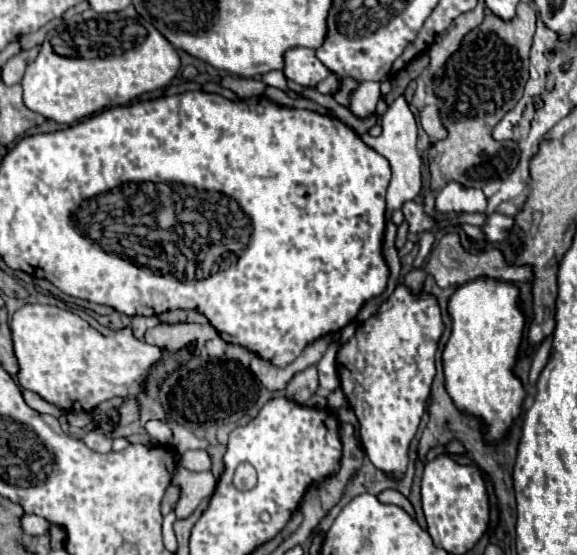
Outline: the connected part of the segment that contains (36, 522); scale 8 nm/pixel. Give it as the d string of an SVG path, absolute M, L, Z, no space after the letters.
M23 515L21 517L21 527L23 527L23 533L25 535L43 535L45 531L49 531L49 523L43 519L43 517L39 517L39 515Z

